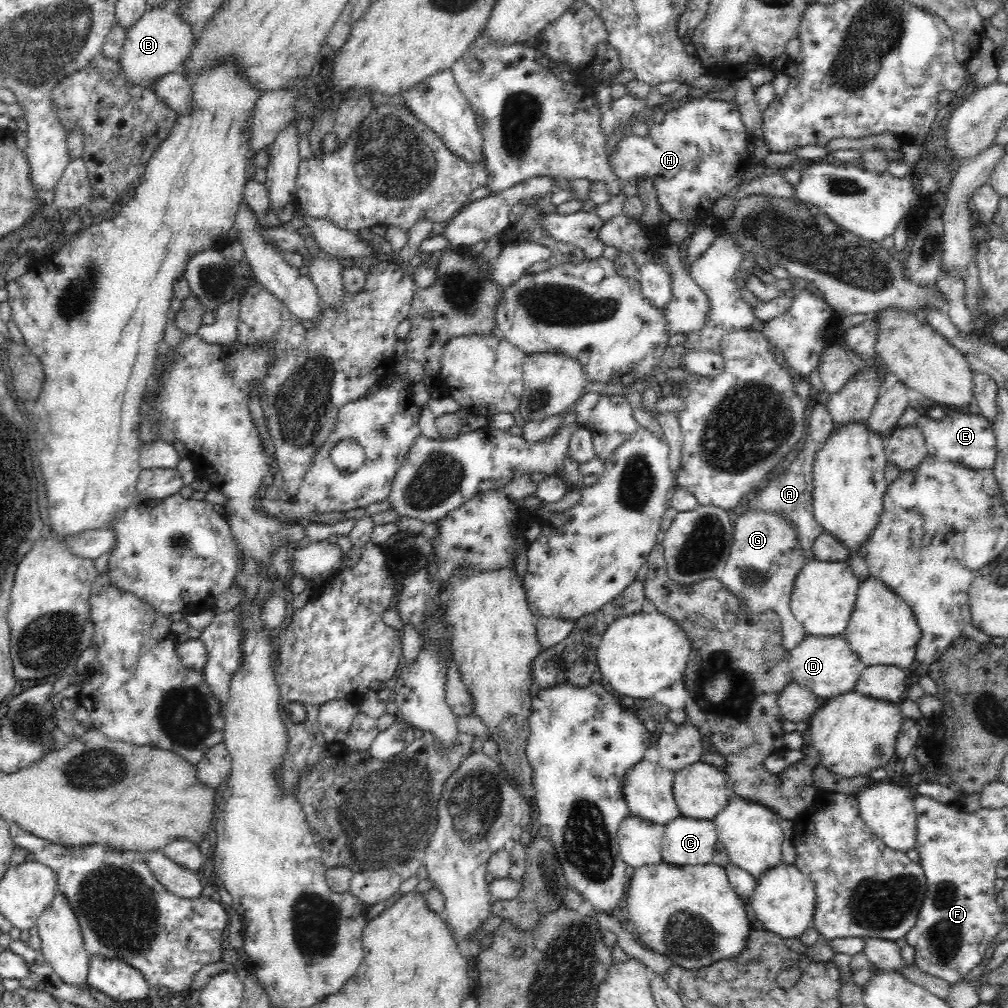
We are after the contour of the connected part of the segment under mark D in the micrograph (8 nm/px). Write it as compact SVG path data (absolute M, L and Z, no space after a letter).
M807 634L804 640L792 649L790 667L793 680L800 687L812 691L817 697L832 698L854 690L861 672L867 667L851 650L851 646L841 634L834 636L812 636Z

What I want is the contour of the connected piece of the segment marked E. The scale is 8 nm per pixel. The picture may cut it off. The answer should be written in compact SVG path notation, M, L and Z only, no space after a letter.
M948 408L940 420L932 420L926 414L920 414L915 422L924 433L930 455L950 462L956 462L972 470L990 470L995 467L997 440L992 421L984 418L978 410Z

